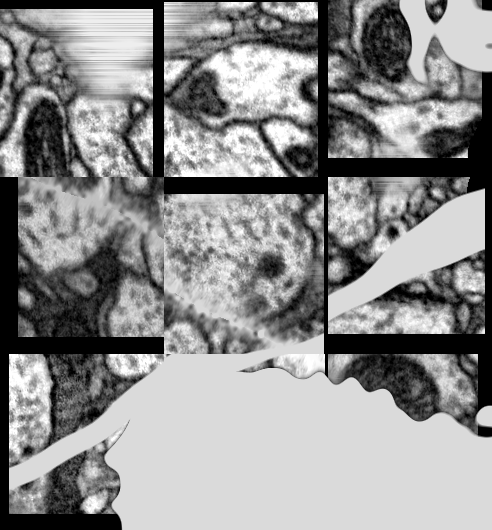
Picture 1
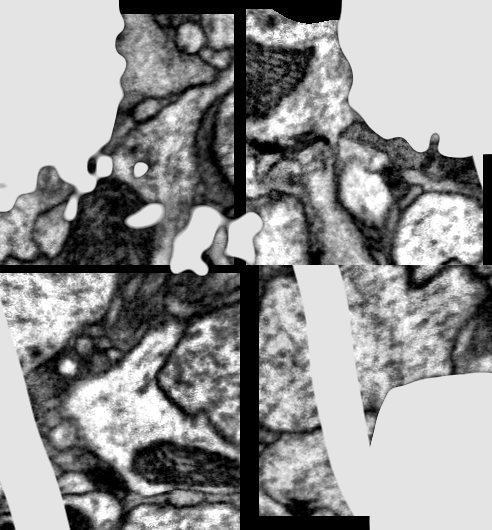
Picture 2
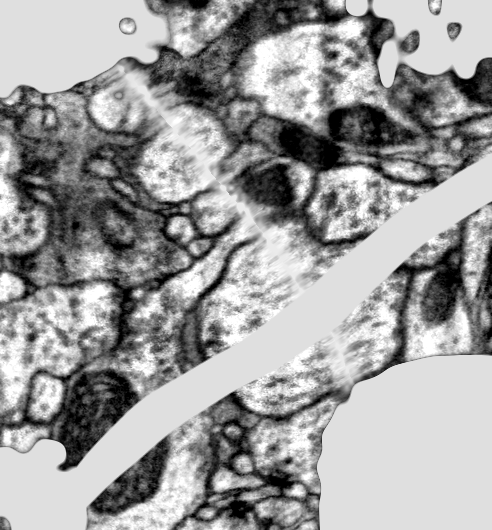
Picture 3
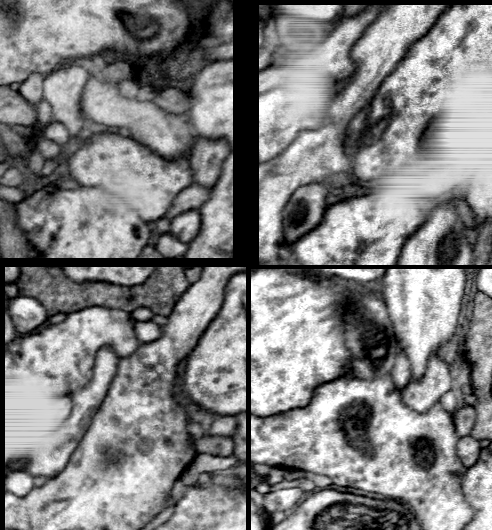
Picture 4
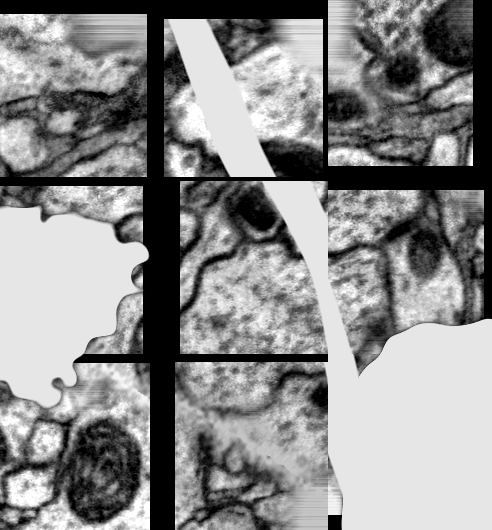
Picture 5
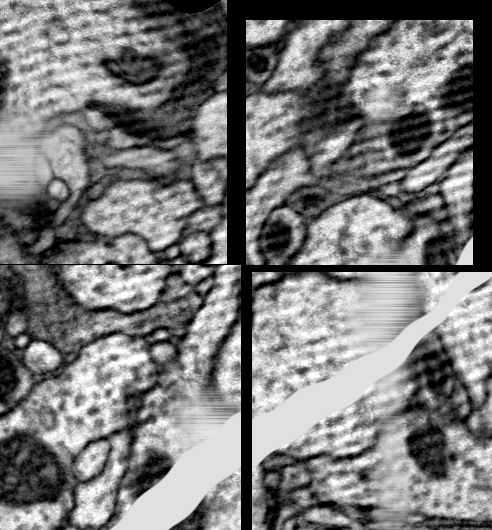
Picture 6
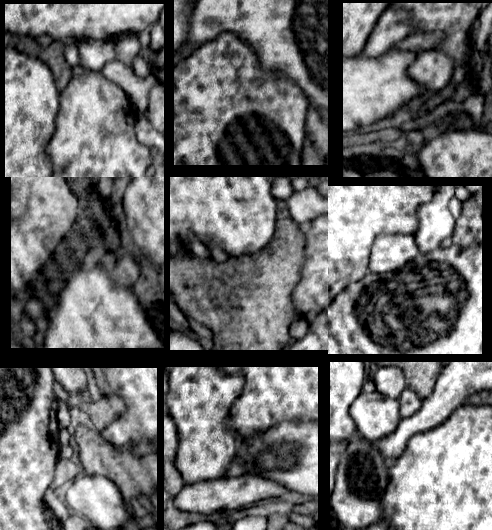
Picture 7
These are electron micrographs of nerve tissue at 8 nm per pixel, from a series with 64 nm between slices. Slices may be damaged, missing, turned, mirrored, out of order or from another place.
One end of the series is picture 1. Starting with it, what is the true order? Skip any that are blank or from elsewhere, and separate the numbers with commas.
1, 2, 7, 3, 5, 6, 4

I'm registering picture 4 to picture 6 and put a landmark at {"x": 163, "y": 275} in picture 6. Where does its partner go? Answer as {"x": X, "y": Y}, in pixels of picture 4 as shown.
{"x": 138, "y": 242}

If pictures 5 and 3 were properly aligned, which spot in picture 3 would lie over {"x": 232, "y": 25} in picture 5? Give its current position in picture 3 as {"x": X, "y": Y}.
{"x": 258, "y": 0}

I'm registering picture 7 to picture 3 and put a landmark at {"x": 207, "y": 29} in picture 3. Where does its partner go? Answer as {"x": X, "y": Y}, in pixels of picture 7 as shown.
{"x": 51, "y": 226}

